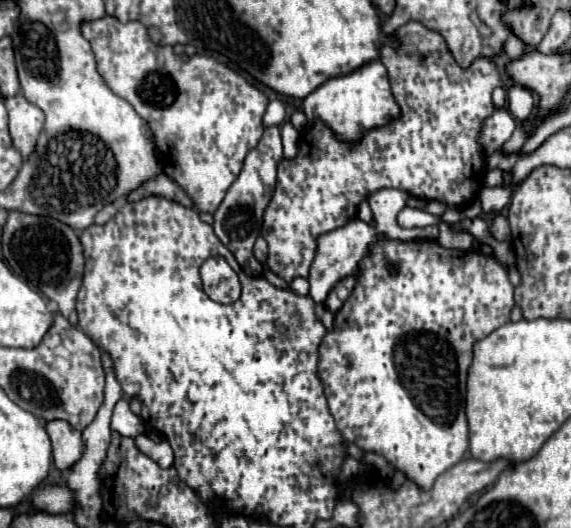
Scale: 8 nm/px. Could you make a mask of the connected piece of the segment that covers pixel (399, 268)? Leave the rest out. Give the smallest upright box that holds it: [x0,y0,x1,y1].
[319,240,513,490]

